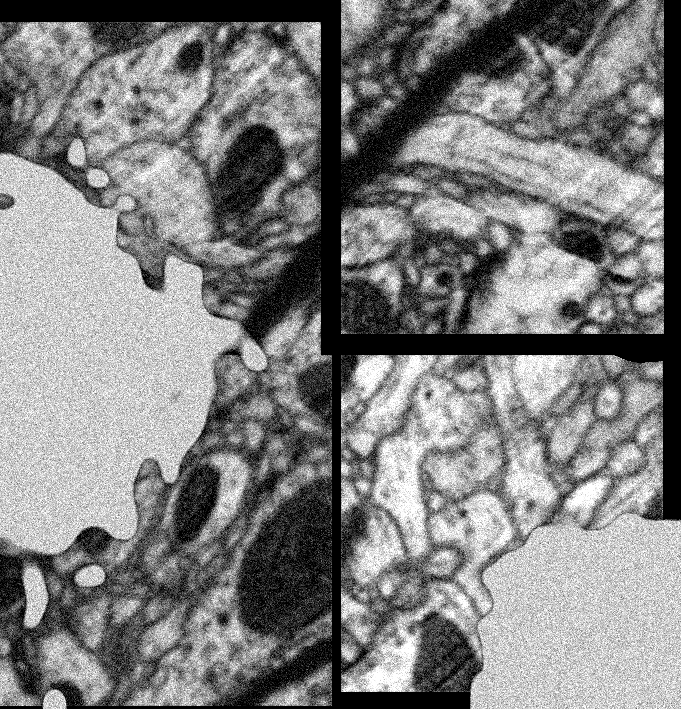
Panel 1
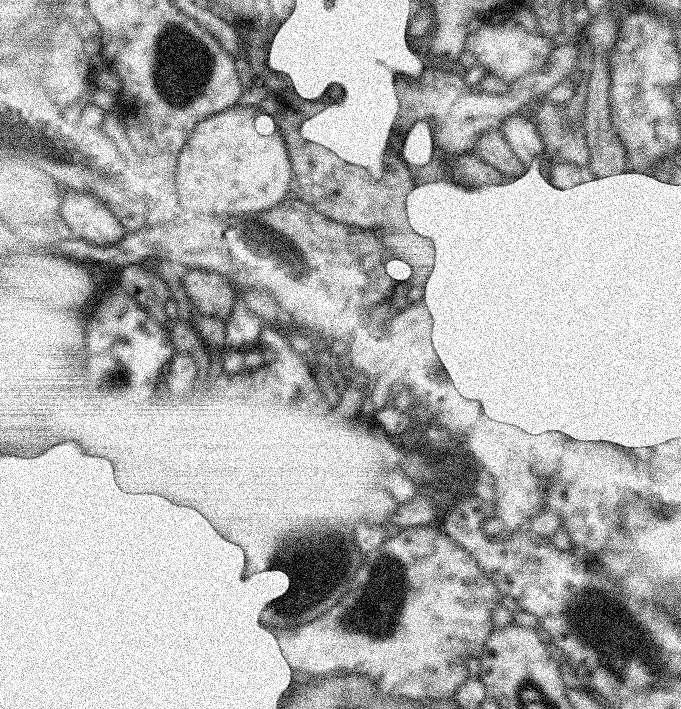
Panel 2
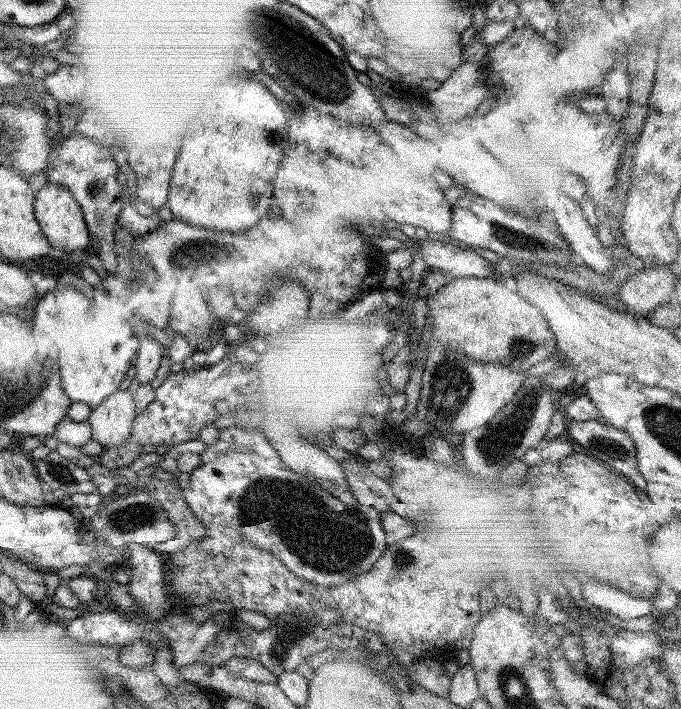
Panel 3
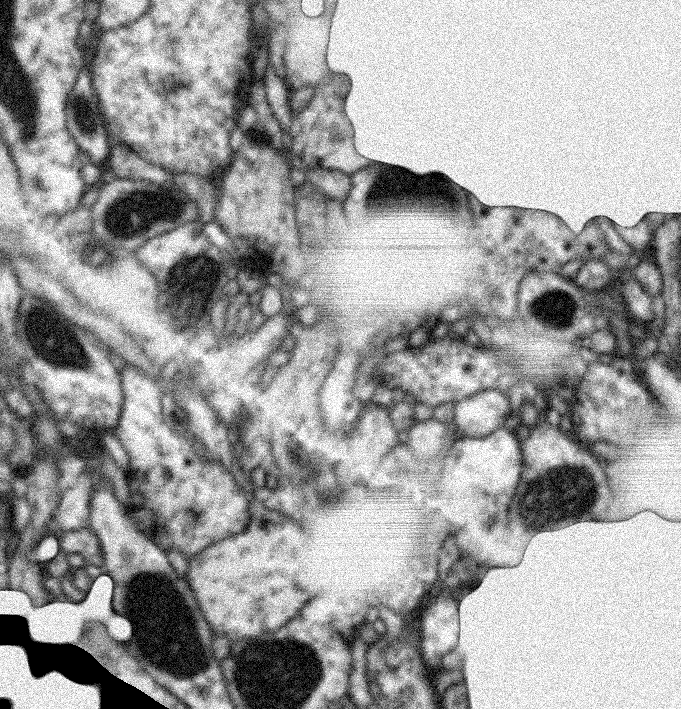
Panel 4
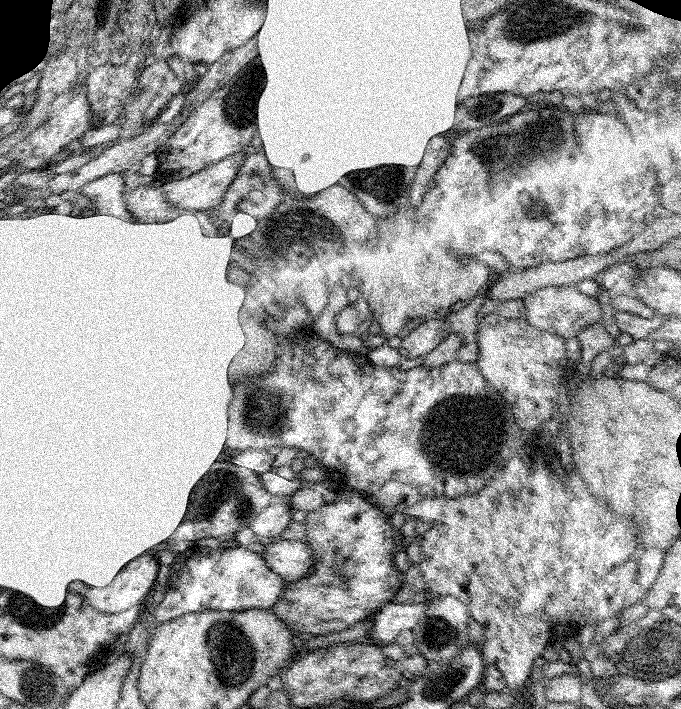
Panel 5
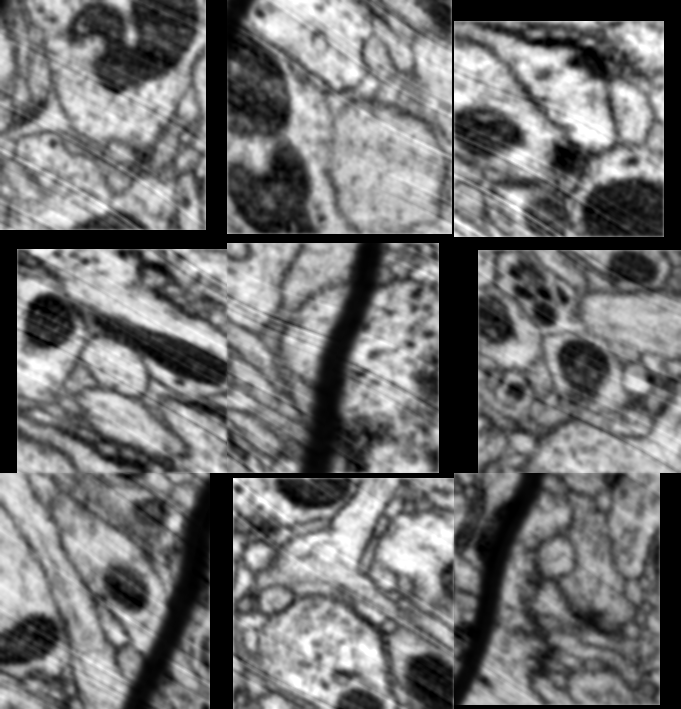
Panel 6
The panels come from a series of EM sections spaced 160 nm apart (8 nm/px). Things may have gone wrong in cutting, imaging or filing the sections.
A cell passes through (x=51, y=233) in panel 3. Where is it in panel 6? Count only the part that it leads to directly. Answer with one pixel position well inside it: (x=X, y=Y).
(x=112, y=361)

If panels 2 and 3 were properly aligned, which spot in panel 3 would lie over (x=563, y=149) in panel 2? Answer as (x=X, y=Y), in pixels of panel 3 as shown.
(x=580, y=170)

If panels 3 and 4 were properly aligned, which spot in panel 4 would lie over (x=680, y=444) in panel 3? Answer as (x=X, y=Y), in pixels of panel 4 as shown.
(x=30, y=96)

